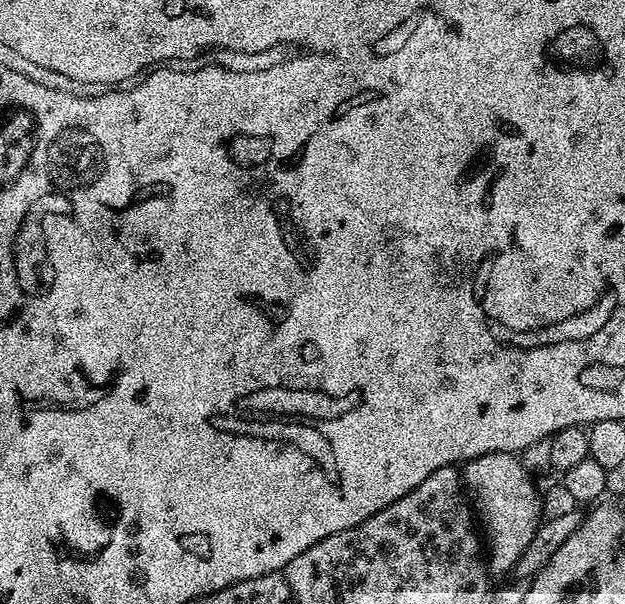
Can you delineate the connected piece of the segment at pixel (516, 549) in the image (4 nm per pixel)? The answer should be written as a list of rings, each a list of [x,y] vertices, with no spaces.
[[[510,452],[482,454],[463,465],[462,483],[486,541],[486,567],[493,577],[504,576],[515,569],[522,550],[530,546],[530,538],[534,538],[538,530],[542,496],[538,488],[536,492],[532,480],[535,480],[533,473],[524,469],[519,455]]]

